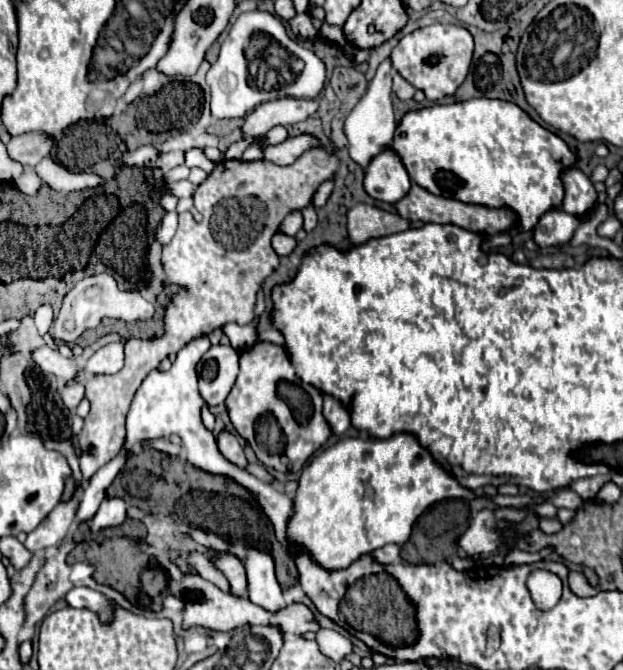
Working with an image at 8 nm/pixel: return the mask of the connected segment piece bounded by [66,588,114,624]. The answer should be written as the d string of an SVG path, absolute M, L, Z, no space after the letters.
M72 588L66 594L66 602L72 608L92 610L94 614L98 614L102 624L110 624L114 620L114 602L92 588Z

